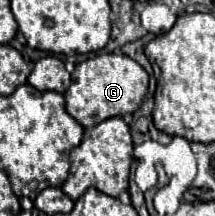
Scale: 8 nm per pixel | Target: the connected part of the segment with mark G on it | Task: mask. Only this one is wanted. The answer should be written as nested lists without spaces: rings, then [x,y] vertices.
[[[115,52],[97,54],[95,58],[77,64],[75,72],[71,74],[71,86],[65,92],[65,106],[67,112],[83,128],[91,128],[107,118],[133,114],[147,96],[147,88],[149,88],[149,76],[135,60]]]

